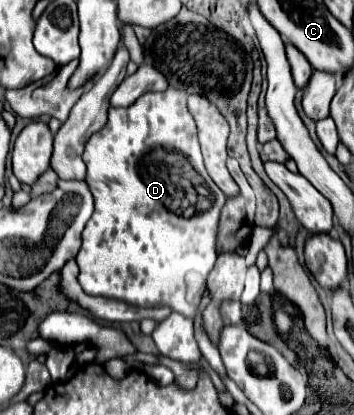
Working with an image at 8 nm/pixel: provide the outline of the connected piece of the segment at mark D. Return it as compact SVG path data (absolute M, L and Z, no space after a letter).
M169 87L163 93L147 93L147 95L139 97L127 109L121 109L121 107L111 109L105 127L101 131L97 131L95 135L91 135L91 139L87 141L83 161L87 165L85 181L89 183L91 193L95 197L95 213L91 215L91 219L87 221L87 225L83 229L83 245L81 245L81 251L77 255L79 283L81 283L83 291L89 295L97 295L97 297L119 299L119 301L131 303L135 307L155 307L159 303L167 303L167 307L171 307L173 311L177 311L185 317L195 317L201 295L205 293L207 275L213 269L215 259L217 259L217 231L219 231L219 215L221 215L221 209L225 203L225 195L213 183L213 179L209 177L209 173L203 165L203 155L199 149L199 141L197 141L197 125L195 125L191 113L187 109L187 95L179 89Z

